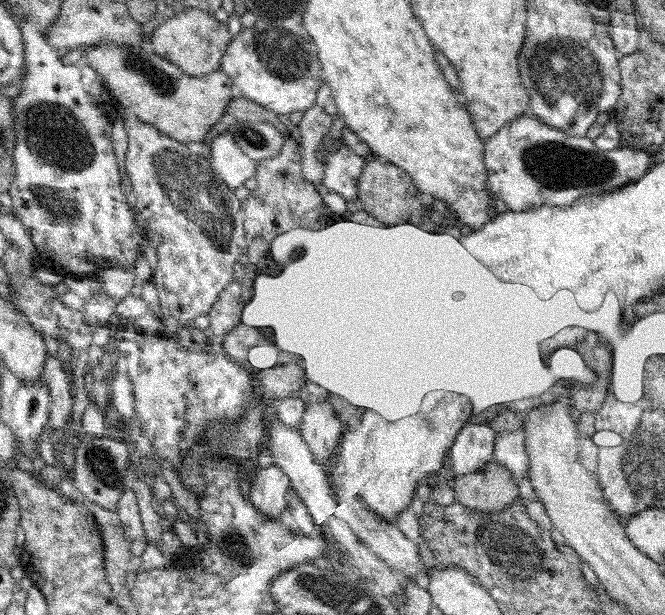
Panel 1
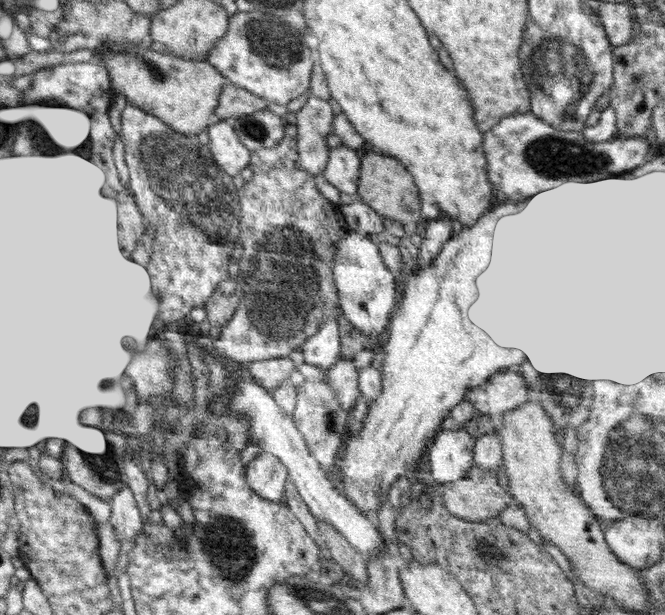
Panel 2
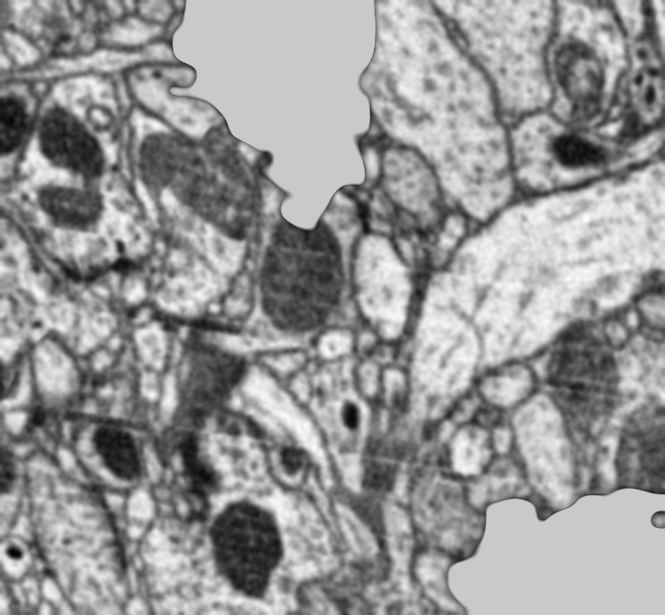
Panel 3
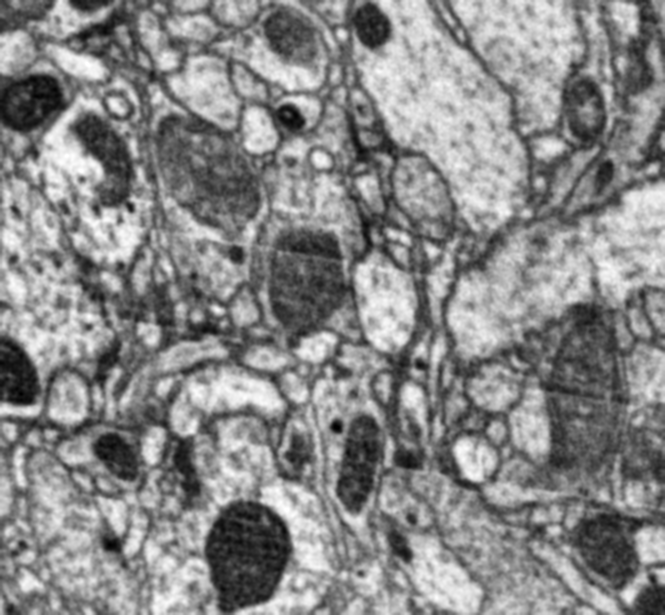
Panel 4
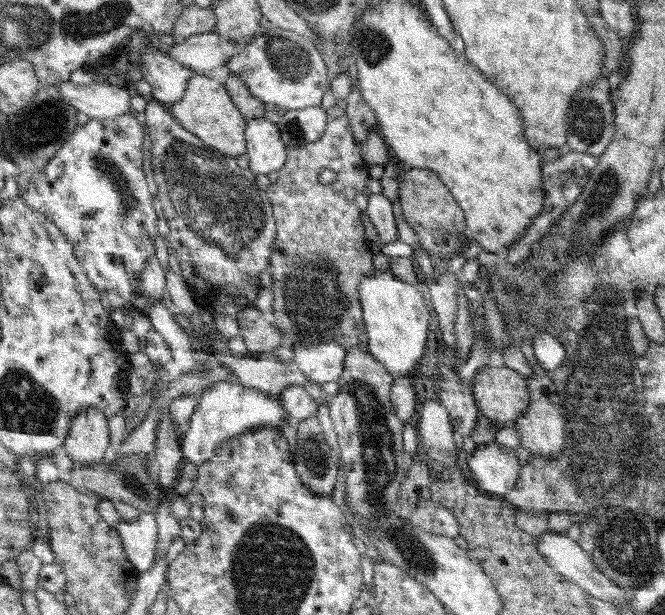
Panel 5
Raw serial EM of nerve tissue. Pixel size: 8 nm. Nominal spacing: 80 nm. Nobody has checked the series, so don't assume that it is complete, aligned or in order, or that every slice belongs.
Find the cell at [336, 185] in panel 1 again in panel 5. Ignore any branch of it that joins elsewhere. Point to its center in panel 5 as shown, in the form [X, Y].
[379, 207]

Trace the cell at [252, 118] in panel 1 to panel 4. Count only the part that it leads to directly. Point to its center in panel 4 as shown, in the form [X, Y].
[255, 90]

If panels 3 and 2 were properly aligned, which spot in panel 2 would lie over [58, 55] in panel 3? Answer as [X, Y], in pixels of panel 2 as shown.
[53, 47]

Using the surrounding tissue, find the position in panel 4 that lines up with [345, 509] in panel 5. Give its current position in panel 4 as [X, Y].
[325, 492]

